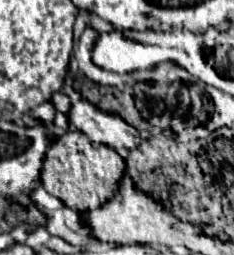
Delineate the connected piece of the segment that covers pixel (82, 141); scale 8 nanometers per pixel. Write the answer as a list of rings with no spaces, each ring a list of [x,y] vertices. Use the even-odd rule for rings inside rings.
[[[66,131],[60,139],[52,141],[50,151],[46,153],[42,183],[50,195],[82,213],[94,209],[114,195],[116,181],[122,177],[122,171],[124,161],[114,149],[108,149],[104,145],[90,145],[90,141],[80,131]]]

